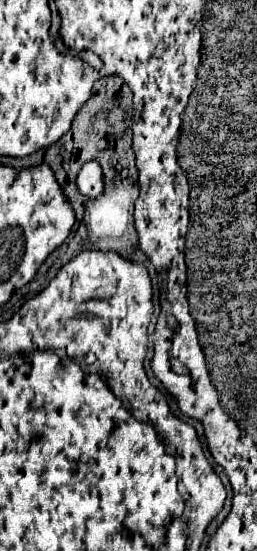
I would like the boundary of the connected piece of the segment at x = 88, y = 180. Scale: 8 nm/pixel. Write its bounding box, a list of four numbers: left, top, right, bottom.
[77,161,103,197]

